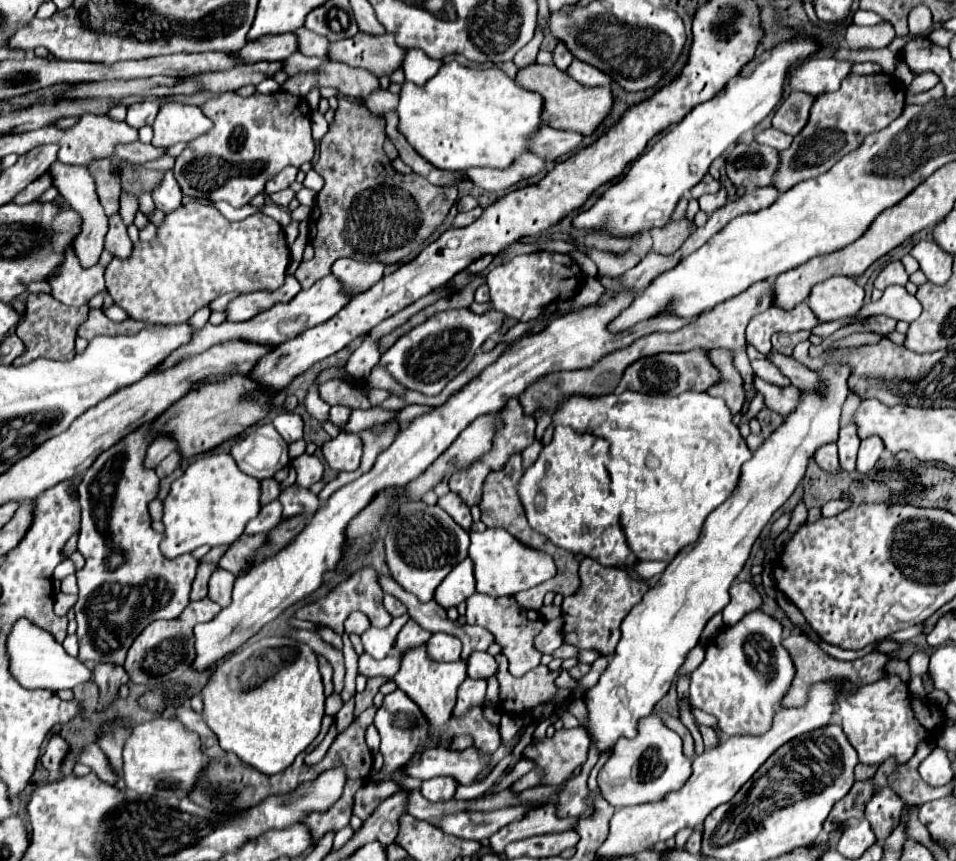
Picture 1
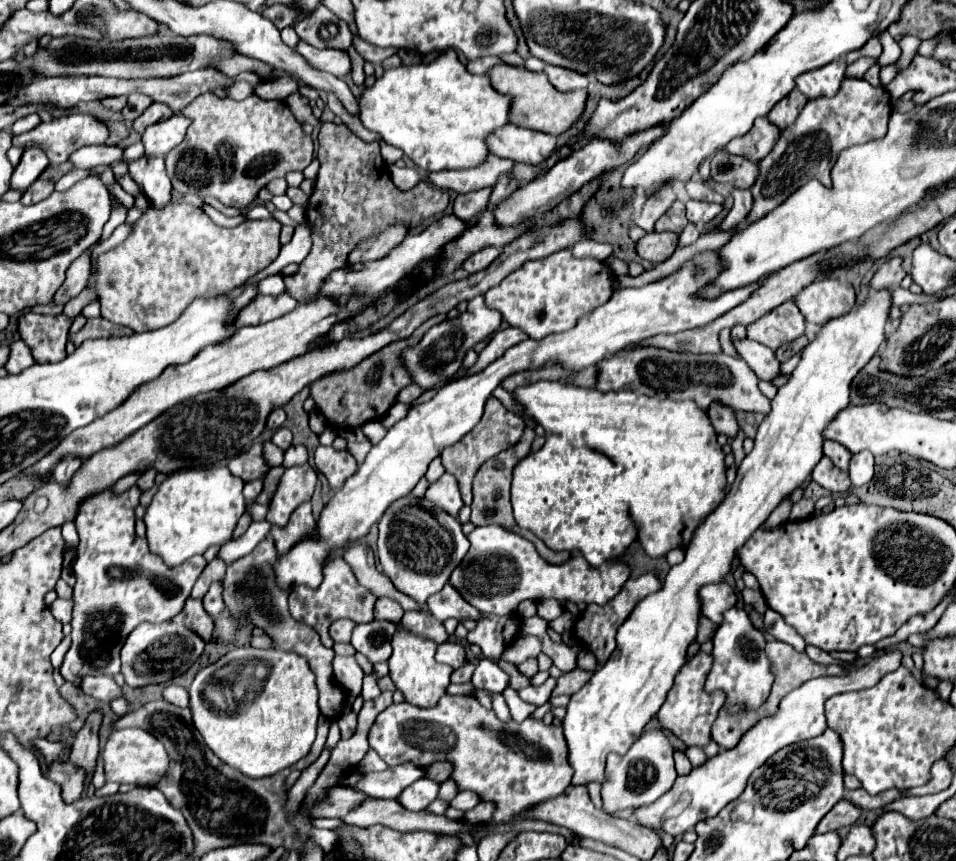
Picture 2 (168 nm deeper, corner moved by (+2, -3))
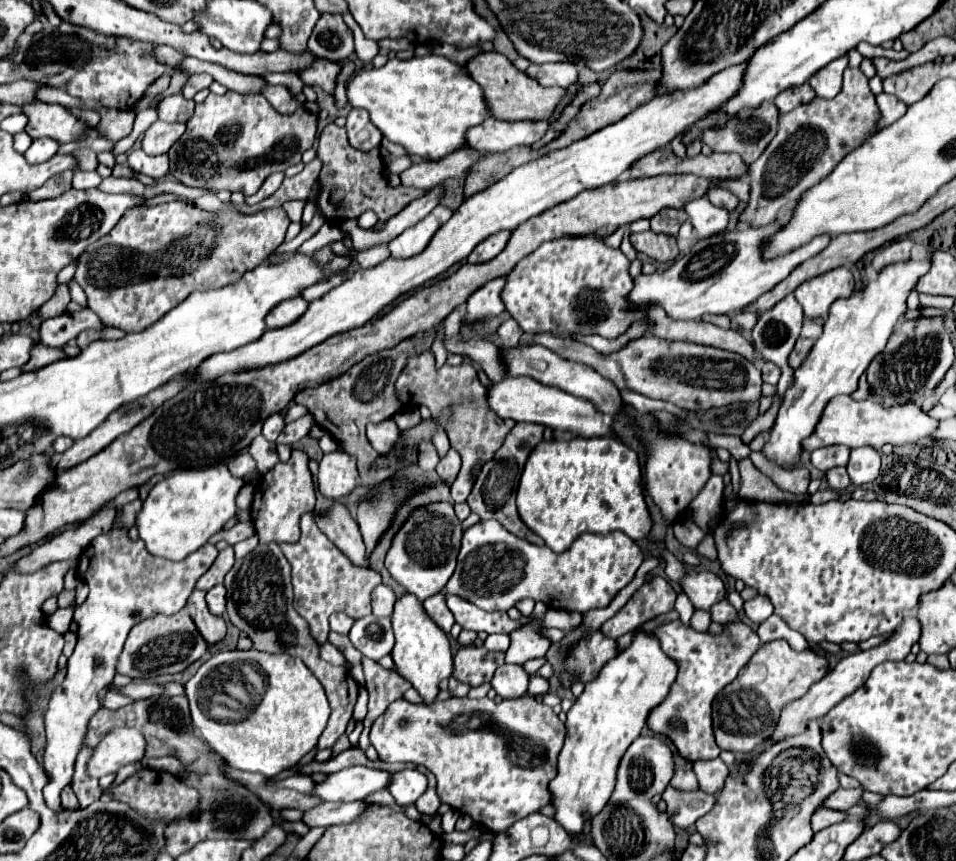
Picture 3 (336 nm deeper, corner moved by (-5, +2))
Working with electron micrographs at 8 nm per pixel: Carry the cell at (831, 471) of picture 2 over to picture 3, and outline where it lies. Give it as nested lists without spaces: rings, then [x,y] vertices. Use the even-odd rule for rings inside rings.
[[[835,467],[831,471],[827,471],[827,481],[831,485],[831,489],[835,491],[841,491],[841,489],[847,489],[849,487],[849,475],[845,471],[845,467]]]

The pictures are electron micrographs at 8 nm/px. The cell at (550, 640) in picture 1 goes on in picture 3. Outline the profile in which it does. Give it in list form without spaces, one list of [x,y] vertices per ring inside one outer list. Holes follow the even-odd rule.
[[[479,645],[461,647],[453,659],[453,675],[457,681],[467,683],[469,687],[479,687],[491,681],[491,675],[497,667],[503,665],[505,653],[493,653]]]

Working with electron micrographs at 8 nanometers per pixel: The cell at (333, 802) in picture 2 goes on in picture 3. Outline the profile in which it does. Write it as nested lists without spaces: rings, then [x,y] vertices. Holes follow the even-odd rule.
[[[225,761],[221,763],[221,769],[223,769],[223,775],[235,779],[237,783],[243,783],[243,787],[247,787],[253,795],[259,795],[259,799],[263,799],[263,803],[267,803],[273,809],[291,807],[291,809],[307,811],[319,805],[319,799],[311,795],[315,781],[309,775],[293,775],[287,779],[267,779],[263,775],[233,769]]]

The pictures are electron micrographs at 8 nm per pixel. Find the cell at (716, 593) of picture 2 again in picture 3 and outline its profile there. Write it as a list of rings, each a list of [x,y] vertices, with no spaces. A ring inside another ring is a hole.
[[[709,571],[685,575],[679,581],[679,585],[697,609],[709,609],[711,605],[715,605],[717,601],[725,597],[723,581],[715,573],[709,573]]]

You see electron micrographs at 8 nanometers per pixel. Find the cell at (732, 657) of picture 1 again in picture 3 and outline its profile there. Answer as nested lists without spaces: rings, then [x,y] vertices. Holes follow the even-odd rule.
[[[721,599],[719,603],[715,603],[715,607],[711,607],[709,613],[711,613],[713,621],[717,621],[717,623],[721,623],[721,625],[725,625],[725,623],[737,619],[737,611],[729,605],[727,599]]]

